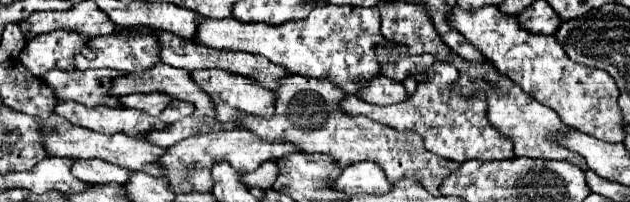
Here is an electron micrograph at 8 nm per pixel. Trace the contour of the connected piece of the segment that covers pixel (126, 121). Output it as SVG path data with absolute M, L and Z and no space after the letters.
M59 101L55 113L69 123L97 133L145 133L145 129L161 129L165 125L159 117L145 117L135 109L111 109L111 107L85 107L75 101Z

